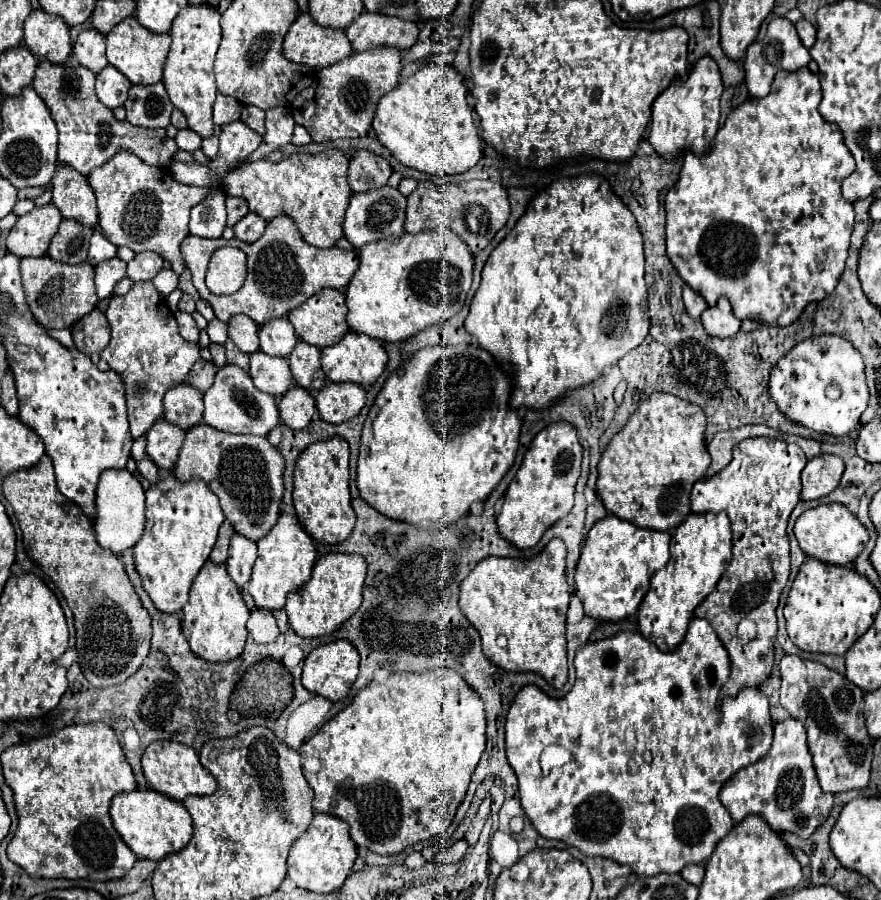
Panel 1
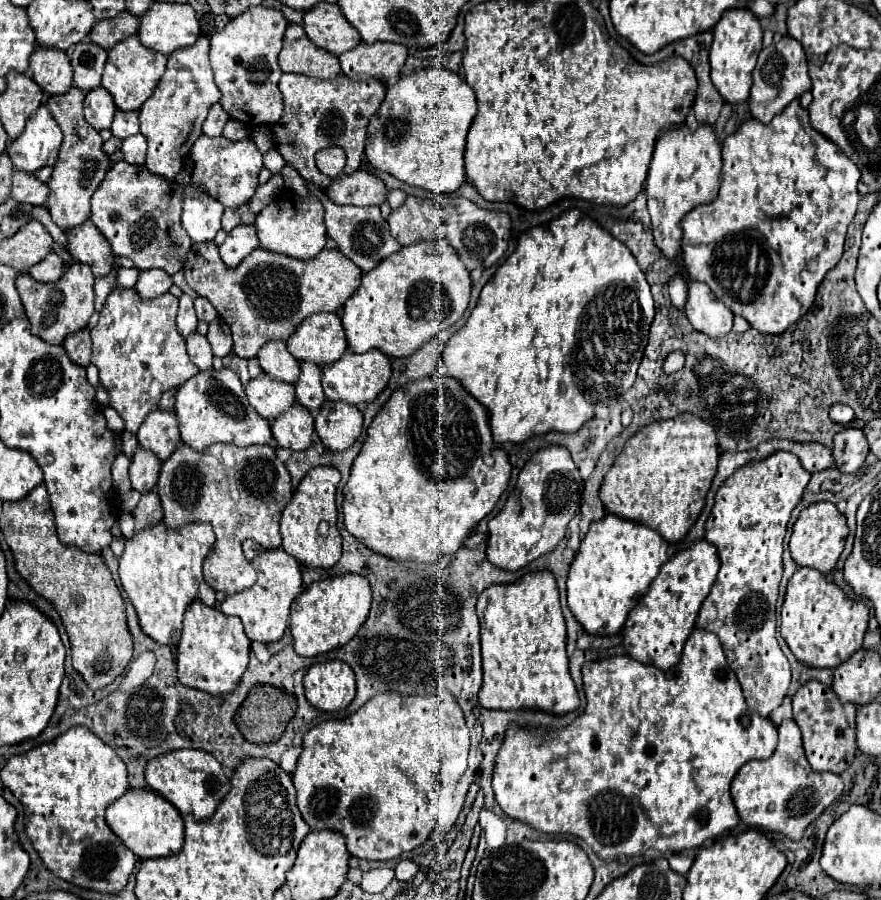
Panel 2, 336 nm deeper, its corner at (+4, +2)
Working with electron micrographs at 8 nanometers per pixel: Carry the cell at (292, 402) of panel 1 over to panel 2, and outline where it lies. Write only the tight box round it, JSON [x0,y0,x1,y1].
[272,403,314,451]

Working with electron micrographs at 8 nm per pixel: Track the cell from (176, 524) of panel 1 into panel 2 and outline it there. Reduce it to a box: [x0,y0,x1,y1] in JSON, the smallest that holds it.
[120,523,216,645]

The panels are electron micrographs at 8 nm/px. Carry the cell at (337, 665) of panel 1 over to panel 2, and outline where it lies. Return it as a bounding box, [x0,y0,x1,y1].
[304,661,356,711]

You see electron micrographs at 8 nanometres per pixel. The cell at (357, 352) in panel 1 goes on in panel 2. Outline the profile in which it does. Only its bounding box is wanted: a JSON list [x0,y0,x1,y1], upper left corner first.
[322,349,392,407]

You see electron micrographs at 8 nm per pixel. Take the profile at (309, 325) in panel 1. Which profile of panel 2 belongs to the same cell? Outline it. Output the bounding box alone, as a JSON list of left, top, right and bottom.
[286,313,348,367]

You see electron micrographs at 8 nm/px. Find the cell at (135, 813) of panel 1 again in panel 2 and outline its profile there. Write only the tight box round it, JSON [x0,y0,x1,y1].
[106,789,184,859]

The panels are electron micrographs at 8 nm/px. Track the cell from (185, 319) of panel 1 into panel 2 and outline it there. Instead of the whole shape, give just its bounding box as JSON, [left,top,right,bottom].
[186,333,212,371]

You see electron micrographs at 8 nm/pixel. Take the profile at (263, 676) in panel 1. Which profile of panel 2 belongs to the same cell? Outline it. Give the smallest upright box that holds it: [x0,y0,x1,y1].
[236,687,292,743]

